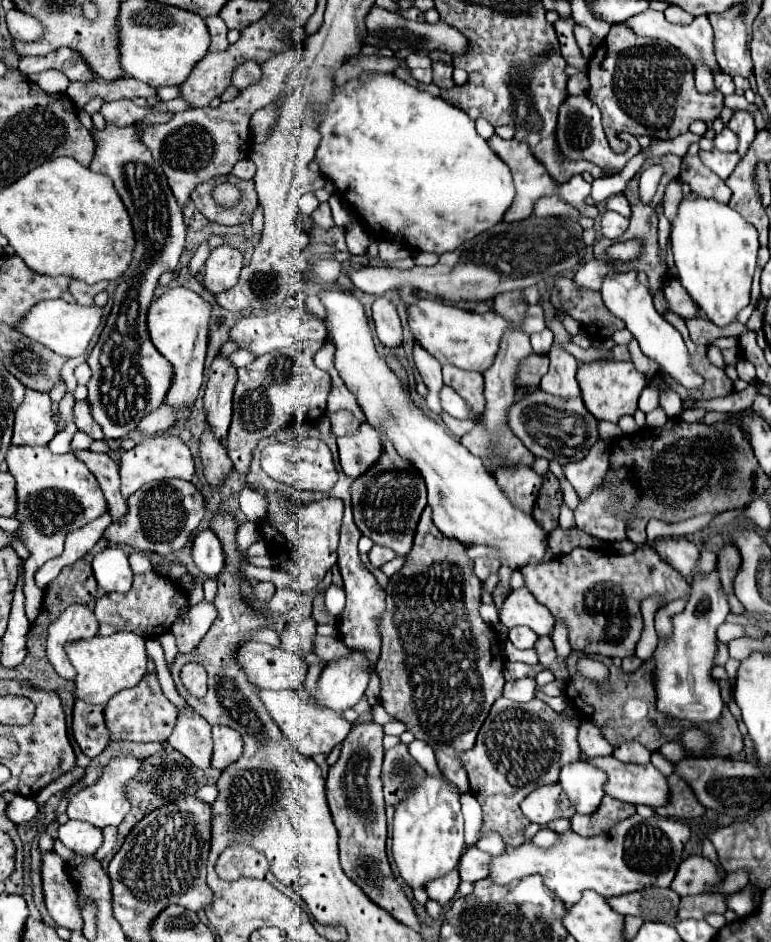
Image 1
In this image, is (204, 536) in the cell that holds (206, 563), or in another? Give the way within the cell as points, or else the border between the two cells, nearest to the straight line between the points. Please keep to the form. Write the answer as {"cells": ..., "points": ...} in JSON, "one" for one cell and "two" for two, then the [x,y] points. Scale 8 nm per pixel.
{"cells":"one","points":[[204,561]]}

